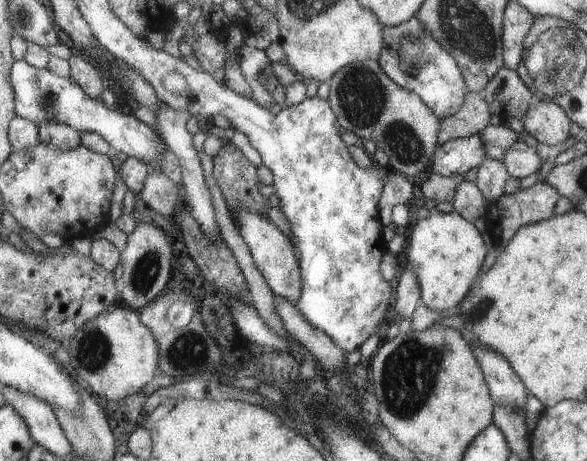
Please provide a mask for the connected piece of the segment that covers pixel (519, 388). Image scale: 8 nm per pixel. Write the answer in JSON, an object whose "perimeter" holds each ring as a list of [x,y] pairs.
{"perimeter":[[[472,345],[471,350],[481,365],[490,396],[495,404],[524,407],[528,390],[506,357],[480,345]]]}

